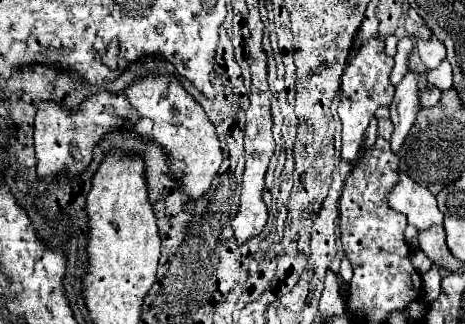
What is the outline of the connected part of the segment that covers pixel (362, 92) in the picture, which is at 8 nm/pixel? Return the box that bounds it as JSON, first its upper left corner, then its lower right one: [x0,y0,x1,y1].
[338,38,394,162]

